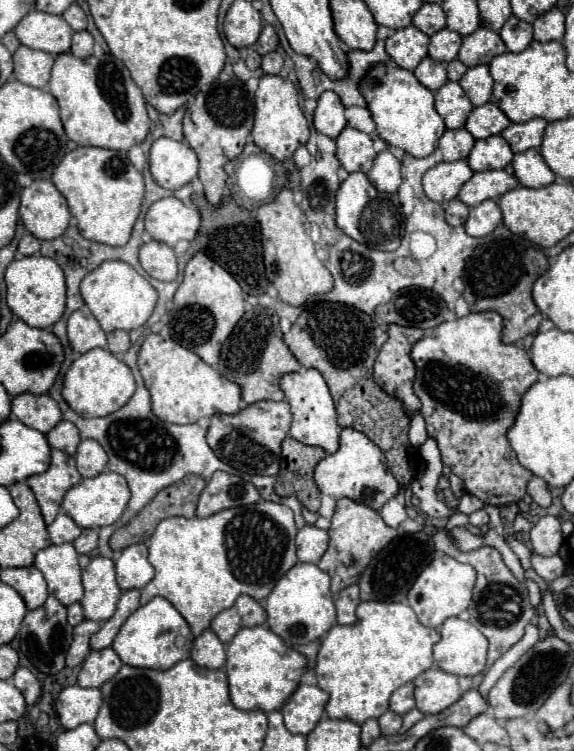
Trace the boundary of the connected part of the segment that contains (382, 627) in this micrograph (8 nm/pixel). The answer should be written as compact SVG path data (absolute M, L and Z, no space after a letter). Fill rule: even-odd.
M360 602L356 616L356 624L340 626L336 612L336 626L324 636L318 652L316 676L318 686L330 694L326 704L328 718L346 718L362 724L368 718L380 718L388 710L390 694L396 688L406 682L414 684L414 678L426 672L434 661L432 668L438 668L434 644L440 634L422 626L414 610L402 602Z

